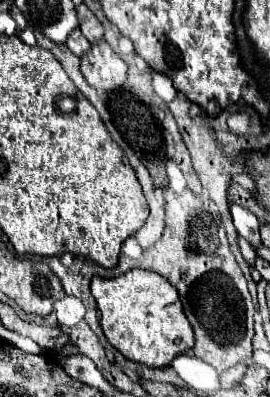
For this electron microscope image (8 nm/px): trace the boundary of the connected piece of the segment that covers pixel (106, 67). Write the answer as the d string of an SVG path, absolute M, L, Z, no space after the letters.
M98 40L92 42L88 54L80 56L80 70L92 88L98 92L110 92L126 82L128 66L106 40Z

